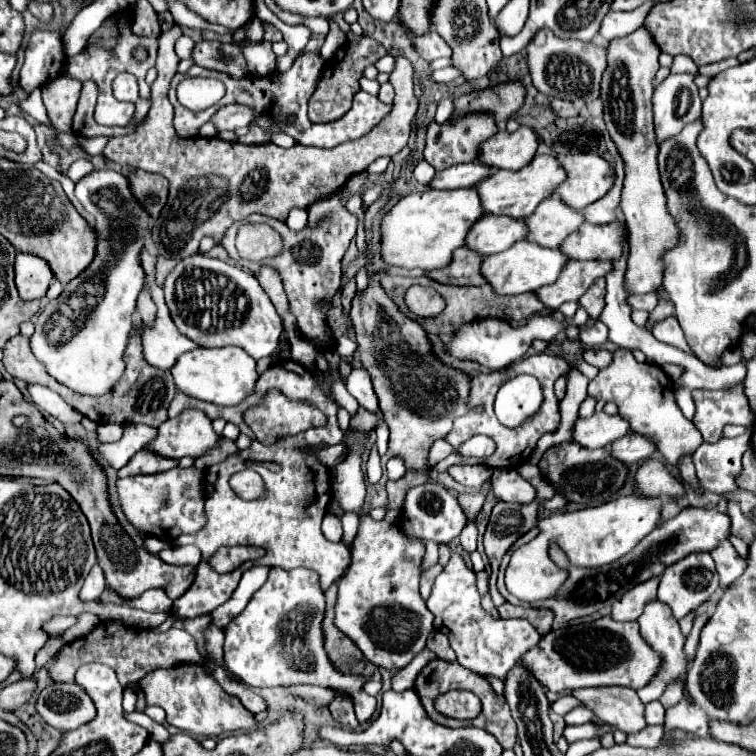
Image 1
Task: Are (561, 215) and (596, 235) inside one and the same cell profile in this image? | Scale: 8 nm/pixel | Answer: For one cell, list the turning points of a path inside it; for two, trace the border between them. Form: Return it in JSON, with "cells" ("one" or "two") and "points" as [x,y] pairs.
{"cells":"two","points":[[558,249],[558,247],[564,241],[566,241],[567,236],[570,236],[573,232],[578,231],[578,227],[580,227],[584,221]]}

